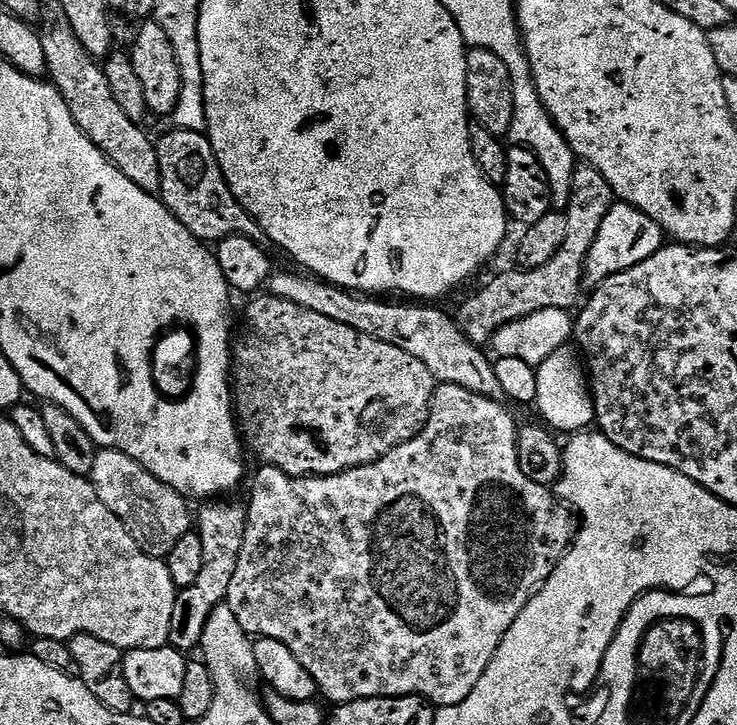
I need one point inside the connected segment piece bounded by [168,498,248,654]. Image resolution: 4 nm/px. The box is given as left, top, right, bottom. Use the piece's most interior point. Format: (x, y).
(221, 524)

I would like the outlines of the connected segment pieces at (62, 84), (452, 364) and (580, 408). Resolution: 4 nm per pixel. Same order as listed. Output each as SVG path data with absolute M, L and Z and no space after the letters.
M58 18L48 29L43 29L42 50L46 50L47 79L55 84L56 89L62 94L74 122L84 131L86 138L90 138L90 142L94 142L94 146L98 146L98 150L102 150L108 161L118 170L122 170L122 174L126 174L126 178L130 178L134 186L153 194L159 193L162 186L162 170L158 166L158 154L153 137L148 137L141 125L126 118L122 106L118 106L118 98L114 98L114 90L110 90L110 82L106 82L101 61L88 53L86 46L82 44L66 19Z
M273 271L266 285L267 291L286 302L294 302L296 306L306 306L306 310L314 310L314 314L334 318L334 322L342 322L342 326L350 326L370 338L378 338L378 342L390 342L390 346L406 350L406 354L418 358L418 362L422 362L422 366L426 366L426 370L430 370L432 377L440 384L462 386L491 400L505 399L505 381L500 381L495 366L484 357L485 349L470 342L470 338L460 329L455 319L451 315L447 316L442 309L436 308L440 306L429 306L424 302L387 304L384 301L387 299L377 298L372 294L350 292L347 288L340 288L320 279L319 276L295 271Z
M568 346L559 348L557 352L550 354L550 358L546 358L546 362L542 362L535 369L536 399L534 404L535 407L540 407L540 412L544 415L542 417L543 423L549 429L555 430L557 433L568 432L567 434L575 434L593 427L596 419L596 402L592 398L590 380L586 375L585 365L582 363L581 357L575 351L572 353L570 349L571 347Z

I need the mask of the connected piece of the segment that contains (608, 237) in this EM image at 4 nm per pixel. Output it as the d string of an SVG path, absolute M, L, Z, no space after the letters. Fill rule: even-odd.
M617 202L613 204L610 214L602 220L602 230L598 230L598 238L590 248L590 254L584 263L584 278L589 285L601 284L606 278L618 274L622 270L630 270L638 266L638 262L646 262L659 248L665 247L666 233L654 218L642 214L632 204Z

